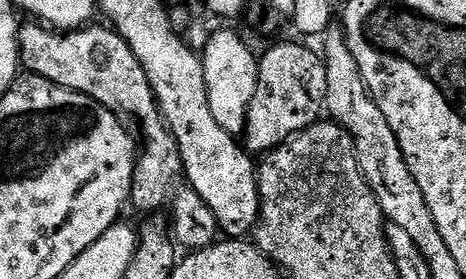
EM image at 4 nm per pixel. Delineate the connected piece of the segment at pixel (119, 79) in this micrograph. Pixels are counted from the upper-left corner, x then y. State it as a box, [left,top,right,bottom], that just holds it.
[19,21,220,252]

